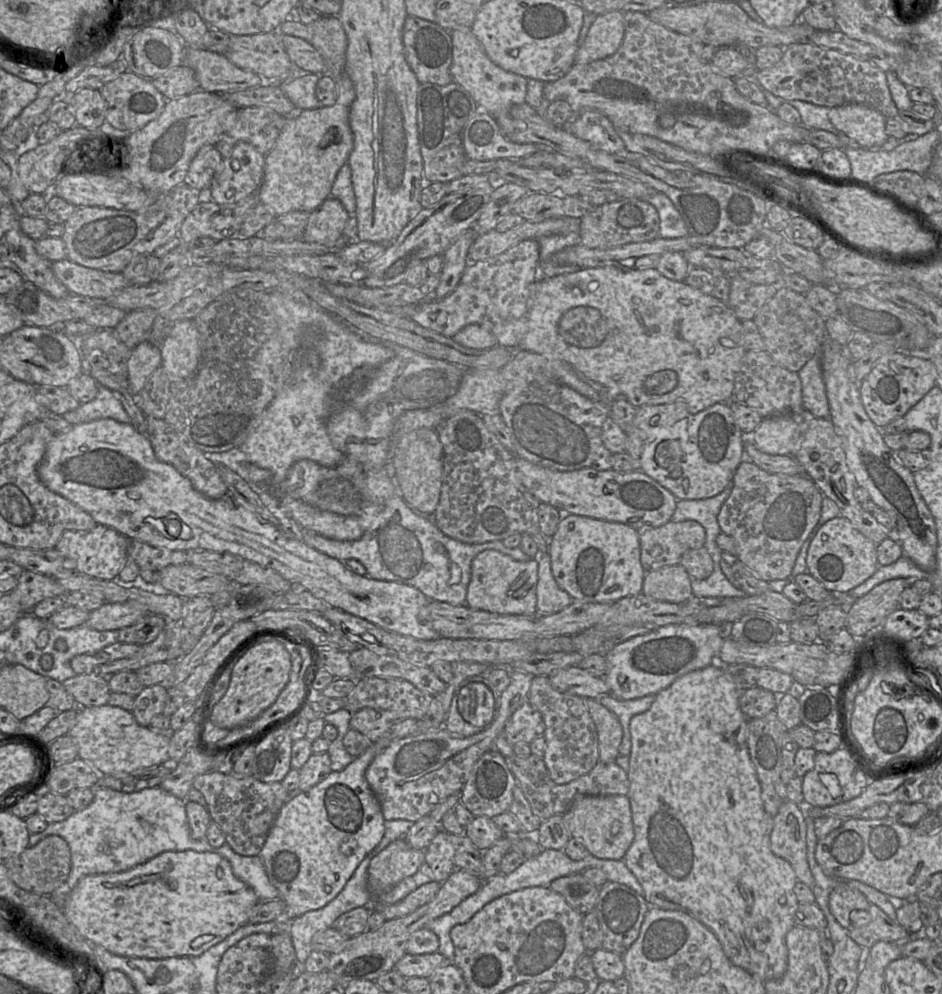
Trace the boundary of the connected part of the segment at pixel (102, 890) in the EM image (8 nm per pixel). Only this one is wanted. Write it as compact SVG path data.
M194 850L166 851L124 872L95 874L82 877L63 901L63 913L76 927L81 936L89 943L93 950L94 959L98 957L100 951L102 954L103 949L116 958L130 956L148 959L165 959L182 956L199 956L203 954L212 946L223 941L238 928L248 924L250 911L259 901L260 899L253 889L234 875L230 862L220 854L214 852L196 852Z

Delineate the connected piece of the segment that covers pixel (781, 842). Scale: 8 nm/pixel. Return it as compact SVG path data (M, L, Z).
M786 800L773 817L770 835L771 851L787 860L795 871L797 881L813 891L814 878L807 860L807 825L804 818L805 806Z

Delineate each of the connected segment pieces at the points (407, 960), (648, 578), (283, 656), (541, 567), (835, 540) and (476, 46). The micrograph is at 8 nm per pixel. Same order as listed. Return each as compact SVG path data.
M439 952L410 955L406 953L395 965L395 970L405 978L429 978L438 969L449 965L451 962Z
M680 564L649 571L644 576L642 593L662 602L685 603L693 596L691 577Z
M264 641L252 647L233 665L229 688L212 707L211 723L220 728L234 728L255 719L276 701L288 683L290 670L290 654L280 642Z
M547 552L539 554L536 586L536 613L552 615L568 607L574 600L556 583Z
M845 517L825 522L816 532L808 548L807 572L831 593L847 593L871 577L877 567L877 544L863 535Z
M457 28L450 33L452 39L452 63L449 69L450 74L453 81L472 96L480 110L486 111L496 120L496 115L498 115L499 112L508 111L511 106L526 102L527 78L508 72L493 63L470 28Z

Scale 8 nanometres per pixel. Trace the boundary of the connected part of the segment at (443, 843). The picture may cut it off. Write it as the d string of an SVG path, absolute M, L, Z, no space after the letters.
M440 829L425 851L425 863L434 874L434 881L445 882L455 870L455 850L449 840L449 834Z

